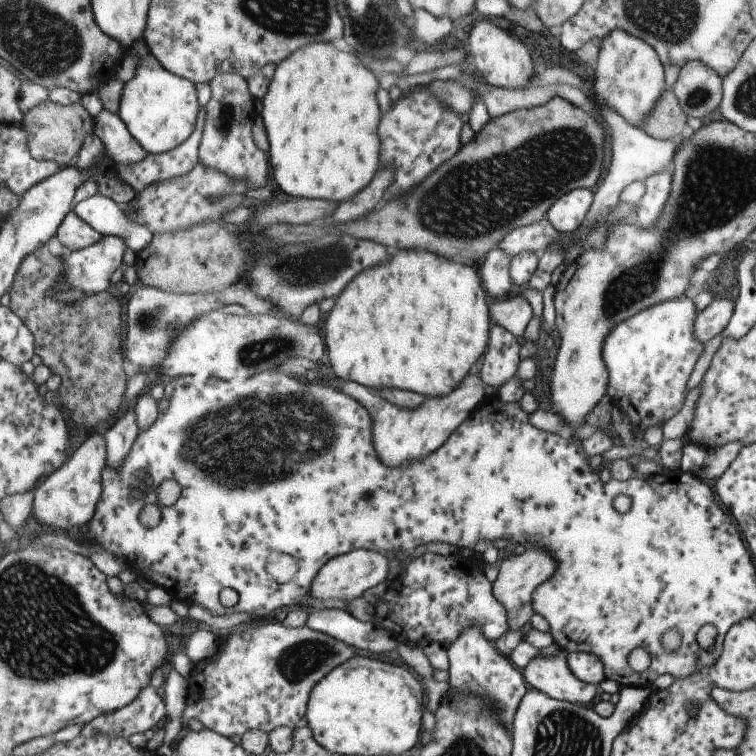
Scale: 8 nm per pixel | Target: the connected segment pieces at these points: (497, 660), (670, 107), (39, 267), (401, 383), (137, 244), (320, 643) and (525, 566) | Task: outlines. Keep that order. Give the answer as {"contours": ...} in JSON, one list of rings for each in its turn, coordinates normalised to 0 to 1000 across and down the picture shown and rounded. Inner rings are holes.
{"contours":[[[[632,829],[612,832],[594,853],[589,854],[589,860],[593,872],[594,910],[623,914],[638,925],[649,927],[659,944],[659,954],[667,958],[675,971],[677,948],[683,942],[684,931],[698,910],[688,888],[657,862]]],[[[882,116],[848,172],[872,187],[896,185],[910,173],[907,161],[909,153],[901,147],[888,116]]],[[[60,324],[40,335],[25,352],[20,362],[12,388],[12,405],[30,430],[38,437],[44,447],[45,468],[54,475],[66,496],[75,496],[81,508],[75,521],[83,540],[91,545],[91,553],[99,558],[102,566],[123,566],[131,558],[139,558],[147,545],[152,545],[160,534],[164,522],[167,497],[163,492],[163,474],[160,474],[160,405],[149,392],[142,386],[114,393],[110,398],[83,406],[71,397],[69,373],[79,364],[79,343],[65,336]]],[[[522,332],[519,341],[507,351],[500,351],[479,358],[470,369],[466,369],[454,385],[442,394],[443,403],[430,421],[430,429],[425,434],[427,439],[431,470],[427,481],[447,501],[466,504],[489,517],[504,517],[505,515],[544,516],[552,521],[560,521],[562,526],[577,526],[594,522],[623,492],[628,492],[638,470],[642,467],[646,440],[648,434],[648,419],[646,418],[646,401],[642,389],[635,381],[635,372],[630,362],[628,352],[604,344],[602,348],[593,347],[594,341],[581,340],[563,332]]],[[[126,257],[95,270],[93,276],[131,311],[159,316],[167,329],[179,336],[202,316],[202,308],[190,298],[172,291],[164,272],[152,270],[147,262]]],[[[348,823],[343,828],[327,828],[321,833],[313,833],[308,839],[303,839],[300,844],[292,845],[288,851],[290,854],[286,860],[286,865],[280,868],[279,873],[271,874],[266,878],[258,880],[255,882],[255,889],[253,889],[253,897],[250,897],[250,910],[253,910],[253,918],[247,918],[243,939],[239,944],[239,971],[234,974],[234,979],[242,974],[242,970],[247,966],[247,955],[250,952],[261,952],[266,956],[271,964],[279,966],[286,971],[295,975],[303,975],[313,972],[321,972],[327,966],[343,966],[351,971],[354,971],[358,966],[368,962],[378,962],[385,966],[393,962],[396,952],[402,948],[405,939],[405,923],[411,910],[425,898],[431,894],[443,881],[458,876],[466,866],[472,866],[472,860],[467,858],[464,854],[456,853],[454,849],[440,845],[433,836],[415,836],[403,828],[398,831],[377,831],[372,823]]],[[[705,722],[705,725],[697,725],[692,733],[673,734],[659,747],[660,758],[657,766],[651,771],[651,786],[667,803],[676,835],[685,831],[697,831],[700,819],[706,812],[704,787],[714,774],[726,767],[729,759],[733,759],[737,753],[737,743],[731,741],[731,735],[724,728]]]]}

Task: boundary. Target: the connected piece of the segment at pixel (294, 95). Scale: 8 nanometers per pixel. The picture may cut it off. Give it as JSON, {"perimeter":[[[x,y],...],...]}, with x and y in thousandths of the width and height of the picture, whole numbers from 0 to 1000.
{"perimeter":[[[435,56],[406,58],[390,66],[364,87],[364,98],[353,122],[344,132],[343,152],[356,188],[356,217],[369,253],[396,263],[443,265],[454,267],[491,242],[500,228],[499,177],[496,169],[503,147],[496,135],[499,106],[493,98],[459,66],[446,66]]]}

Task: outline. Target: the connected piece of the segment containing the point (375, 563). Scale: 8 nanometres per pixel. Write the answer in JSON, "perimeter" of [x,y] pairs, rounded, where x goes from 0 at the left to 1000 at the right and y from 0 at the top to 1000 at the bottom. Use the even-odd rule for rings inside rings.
{"perimeter":[[[466,726],[463,730],[437,739],[417,762],[407,787],[425,794],[456,794],[464,796],[478,790],[488,778],[509,770],[516,734],[501,733],[484,726]]]}

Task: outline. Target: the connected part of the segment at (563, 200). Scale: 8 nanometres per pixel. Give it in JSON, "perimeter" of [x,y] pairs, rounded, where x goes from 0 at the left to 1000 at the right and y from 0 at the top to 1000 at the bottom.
{"perimeter":[[[767,247],[731,267],[721,288],[739,308],[755,308],[771,296],[782,270],[783,251]]]}

